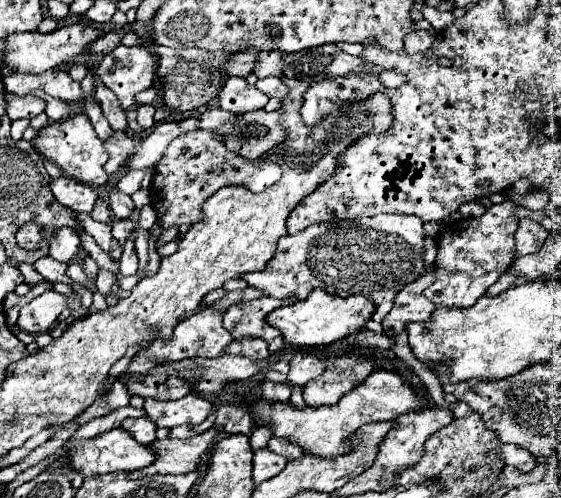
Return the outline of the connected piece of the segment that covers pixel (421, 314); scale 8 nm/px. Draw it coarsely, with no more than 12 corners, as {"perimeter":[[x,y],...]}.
{"perimeter":[[435,268],[407,284],[383,320],[387,336],[409,322],[427,322],[435,310],[421,292],[433,284]]}

